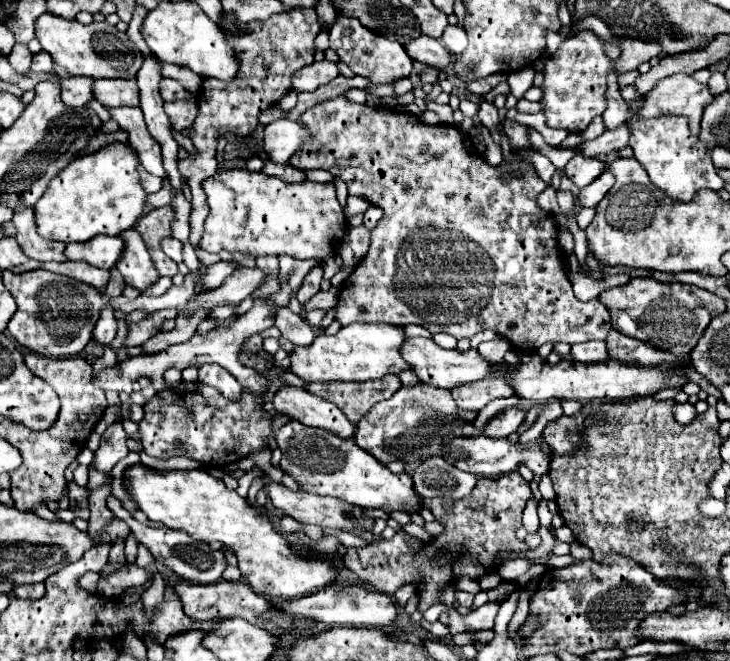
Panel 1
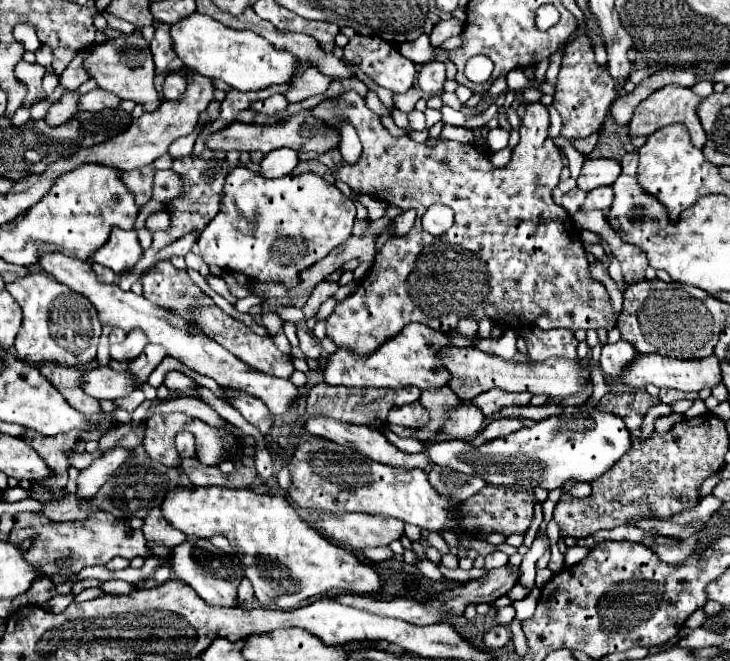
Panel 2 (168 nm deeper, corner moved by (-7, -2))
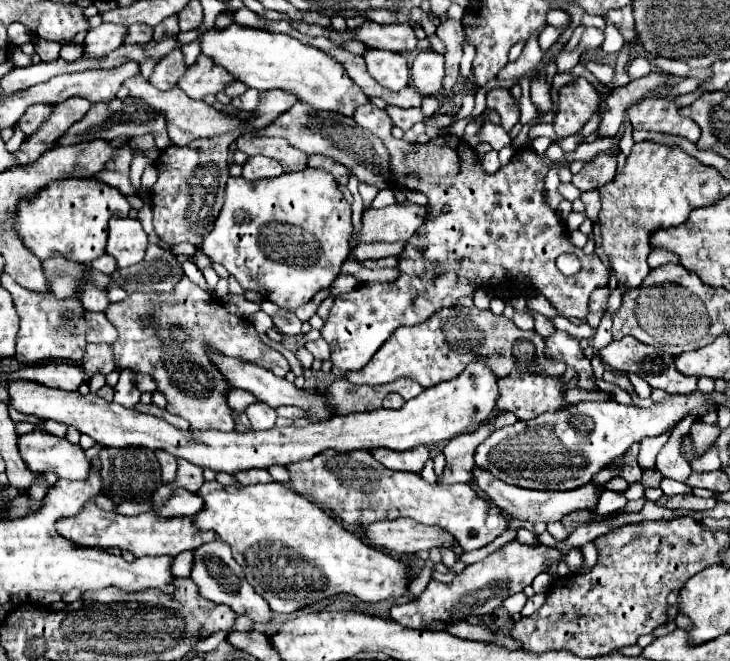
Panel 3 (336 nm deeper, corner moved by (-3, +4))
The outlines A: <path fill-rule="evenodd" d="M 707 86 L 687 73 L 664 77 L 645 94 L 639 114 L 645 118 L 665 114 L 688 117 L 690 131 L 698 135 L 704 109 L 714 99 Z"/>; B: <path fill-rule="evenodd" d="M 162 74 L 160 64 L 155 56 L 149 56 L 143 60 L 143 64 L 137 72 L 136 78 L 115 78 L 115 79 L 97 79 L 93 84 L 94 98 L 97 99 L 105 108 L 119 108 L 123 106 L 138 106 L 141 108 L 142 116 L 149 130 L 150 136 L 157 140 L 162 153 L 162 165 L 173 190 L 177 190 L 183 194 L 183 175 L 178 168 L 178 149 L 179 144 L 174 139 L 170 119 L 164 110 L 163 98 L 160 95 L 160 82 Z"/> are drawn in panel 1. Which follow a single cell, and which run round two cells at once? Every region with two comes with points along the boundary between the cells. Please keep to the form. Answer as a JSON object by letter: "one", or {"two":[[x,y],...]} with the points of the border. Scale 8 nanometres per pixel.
{"A":"one","B":{"two":[[136,78],[135,82],[139,91],[138,106]]}}

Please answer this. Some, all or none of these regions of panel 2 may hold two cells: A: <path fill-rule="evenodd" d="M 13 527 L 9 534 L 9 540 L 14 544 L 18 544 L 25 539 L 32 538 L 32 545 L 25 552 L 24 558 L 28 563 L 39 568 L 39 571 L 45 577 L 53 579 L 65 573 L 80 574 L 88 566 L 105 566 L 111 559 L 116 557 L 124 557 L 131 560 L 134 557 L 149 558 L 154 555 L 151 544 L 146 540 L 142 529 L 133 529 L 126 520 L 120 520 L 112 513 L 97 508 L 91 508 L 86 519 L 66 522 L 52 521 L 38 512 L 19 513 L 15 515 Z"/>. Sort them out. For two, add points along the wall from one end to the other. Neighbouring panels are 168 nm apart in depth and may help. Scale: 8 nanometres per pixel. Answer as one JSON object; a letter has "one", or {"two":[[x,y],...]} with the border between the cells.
{"A":"one"}

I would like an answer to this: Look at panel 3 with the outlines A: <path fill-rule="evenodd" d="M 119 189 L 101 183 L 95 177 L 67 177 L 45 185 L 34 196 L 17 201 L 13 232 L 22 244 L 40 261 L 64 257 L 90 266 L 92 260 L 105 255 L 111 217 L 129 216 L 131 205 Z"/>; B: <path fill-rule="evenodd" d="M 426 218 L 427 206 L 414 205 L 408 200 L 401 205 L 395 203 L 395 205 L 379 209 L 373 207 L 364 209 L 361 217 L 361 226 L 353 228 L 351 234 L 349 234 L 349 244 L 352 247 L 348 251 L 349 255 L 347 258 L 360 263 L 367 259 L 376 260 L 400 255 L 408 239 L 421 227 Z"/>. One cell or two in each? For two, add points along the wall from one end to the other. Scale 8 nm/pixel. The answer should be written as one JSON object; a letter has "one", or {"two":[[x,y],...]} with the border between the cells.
{"A":"one","B":{"two":[[406,242],[402,240],[395,242],[360,242],[352,247]]}}

